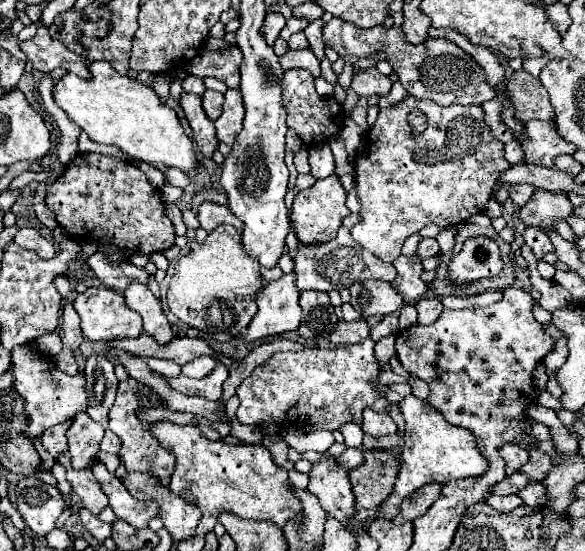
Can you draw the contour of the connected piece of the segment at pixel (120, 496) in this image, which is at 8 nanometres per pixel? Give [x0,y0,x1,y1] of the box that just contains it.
[90,460,158,530]

